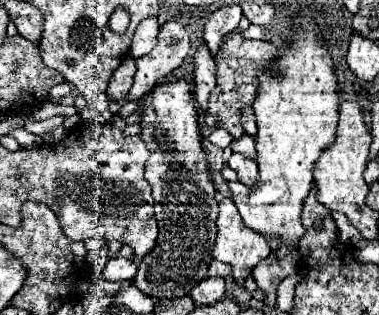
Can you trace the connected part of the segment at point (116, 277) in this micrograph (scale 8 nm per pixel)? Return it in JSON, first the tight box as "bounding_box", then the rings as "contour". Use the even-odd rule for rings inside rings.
{"bounding_box":[105,256,137,282],"contour":[[[135,256],[131,258],[113,258],[107,262],[105,266],[105,280],[113,280],[113,282],[119,282],[119,280],[127,280],[127,278],[133,278],[137,272],[137,260]]]}

